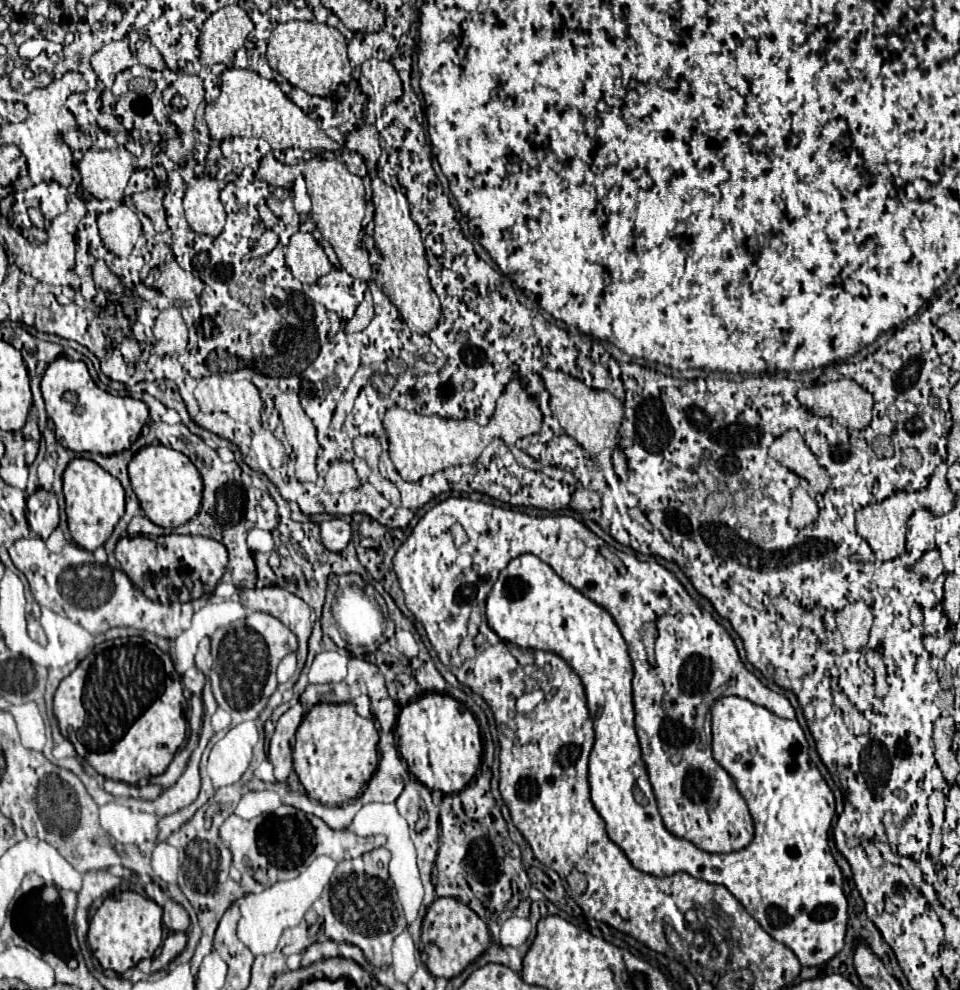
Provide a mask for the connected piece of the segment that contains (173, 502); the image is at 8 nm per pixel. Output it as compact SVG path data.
M149 444L143 446L129 462L129 480L133 486L133 492L139 498L139 504L145 512L145 516L163 528L177 528L185 522L189 522L201 508L201 492L203 482L197 472L197 468L191 464L191 460L163 444Z

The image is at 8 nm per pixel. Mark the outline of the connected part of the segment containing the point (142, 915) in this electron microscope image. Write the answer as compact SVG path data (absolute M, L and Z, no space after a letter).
M121 890L117 894L111 894L93 914L89 922L87 940L93 956L99 960L103 968L123 974L125 970L135 968L139 960L153 958L155 950L161 946L163 942L161 908L153 900L139 896L133 890Z

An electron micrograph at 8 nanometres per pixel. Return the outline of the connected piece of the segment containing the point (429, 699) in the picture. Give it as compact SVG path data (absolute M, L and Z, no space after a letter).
M431 692L405 704L397 718L397 746L409 772L429 790L455 794L475 776L483 756L479 724L471 710L449 694Z

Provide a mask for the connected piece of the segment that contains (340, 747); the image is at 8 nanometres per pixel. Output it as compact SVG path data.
M315 704L297 728L293 766L311 800L321 804L345 804L357 798L377 768L379 734L371 718L363 718L351 704Z

